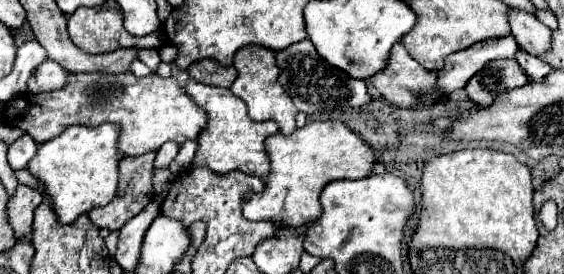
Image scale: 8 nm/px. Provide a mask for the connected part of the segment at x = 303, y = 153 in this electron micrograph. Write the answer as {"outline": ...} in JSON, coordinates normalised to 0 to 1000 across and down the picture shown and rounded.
{"outline":[[[559,442],[527,471],[516,493],[480,493],[470,515],[480,631],[473,639],[470,697],[445,704],[431,734],[431,785],[441,807],[488,807],[505,828],[527,828],[541,807],[562,807],[573,777],[566,712],[569,690],[598,653],[644,653],[661,631],[668,595],[665,544],[647,522],[608,442]]]}

